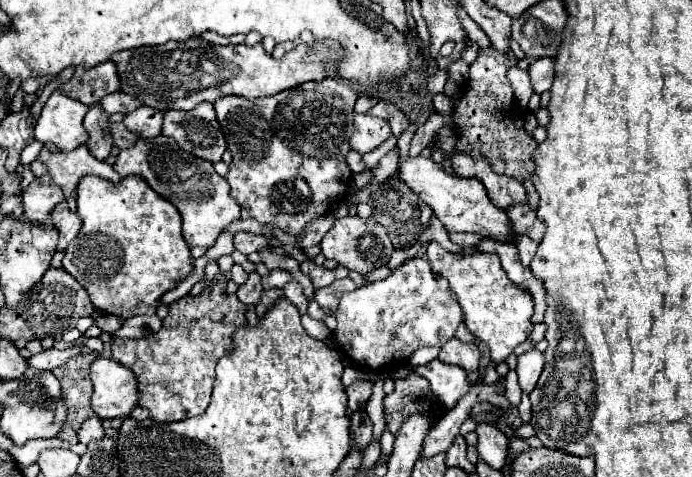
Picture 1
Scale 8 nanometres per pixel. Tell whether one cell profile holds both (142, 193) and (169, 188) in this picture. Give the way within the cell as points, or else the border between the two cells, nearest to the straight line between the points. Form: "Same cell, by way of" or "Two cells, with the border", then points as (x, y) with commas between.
Two cells, with the border (122, 178), (133, 175), (142, 177), (149, 184), (149, 187), (152, 187), (167, 201), (170, 201), (181, 214), (182, 234), (185, 241)

